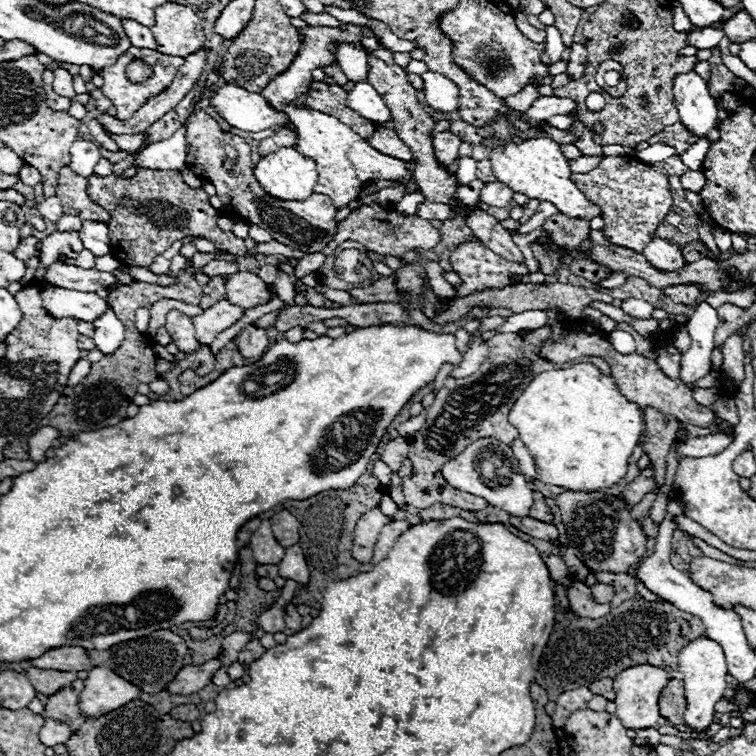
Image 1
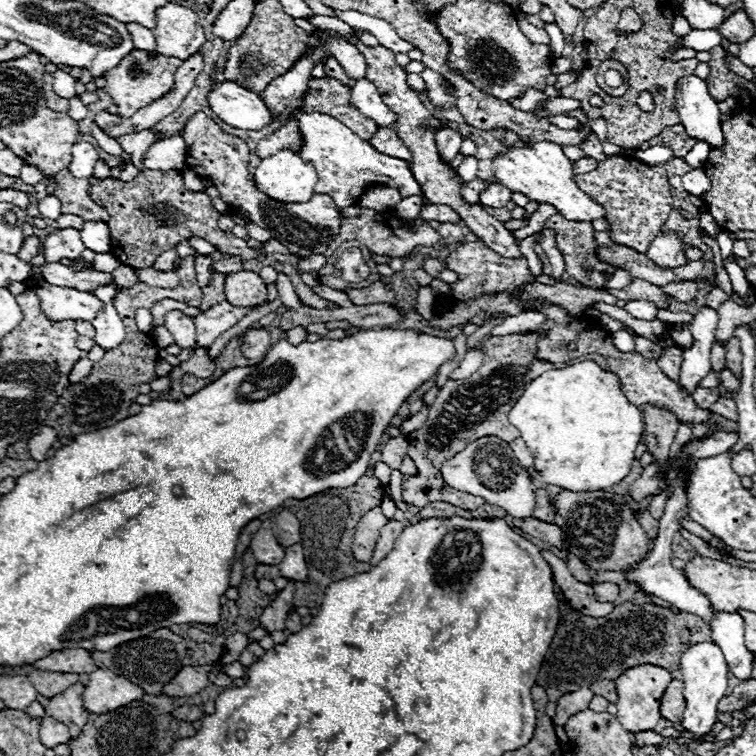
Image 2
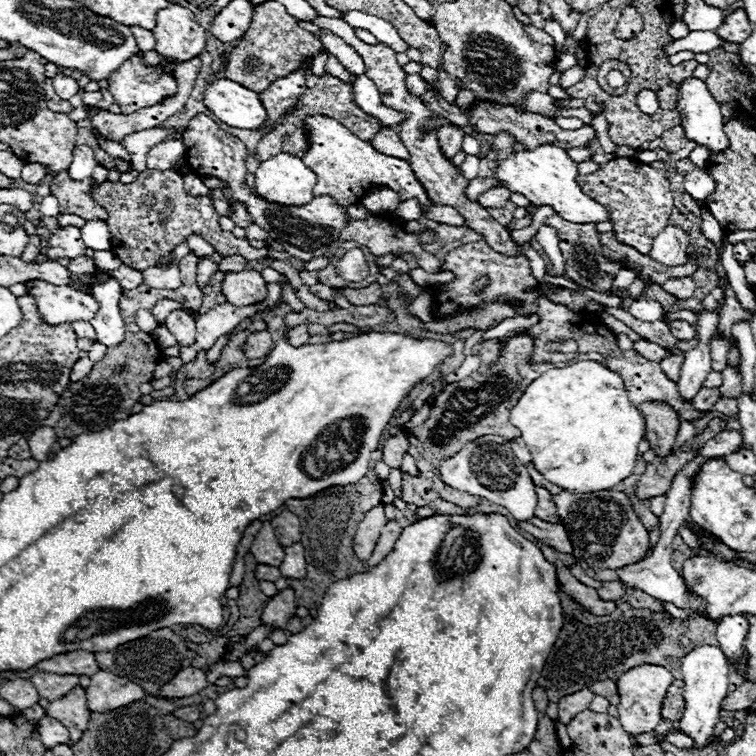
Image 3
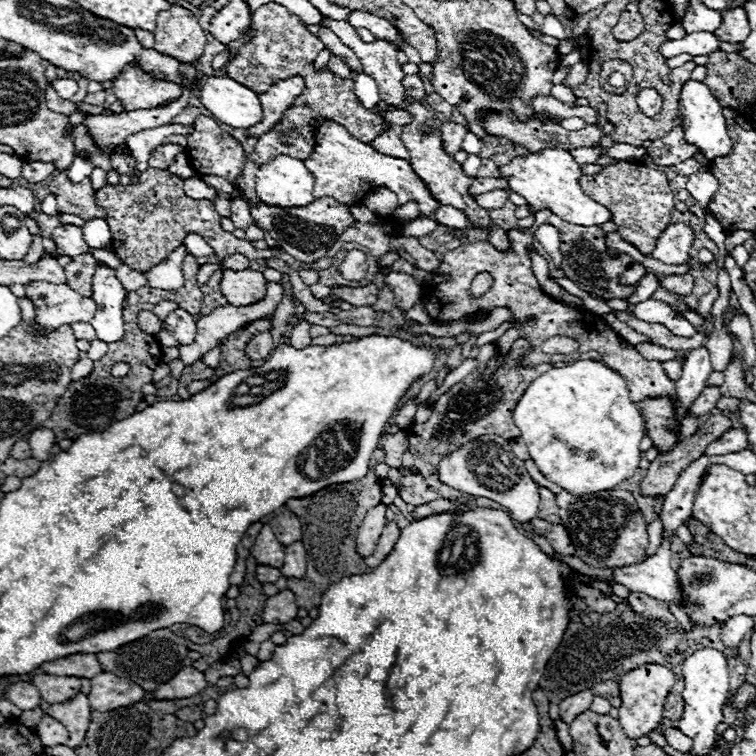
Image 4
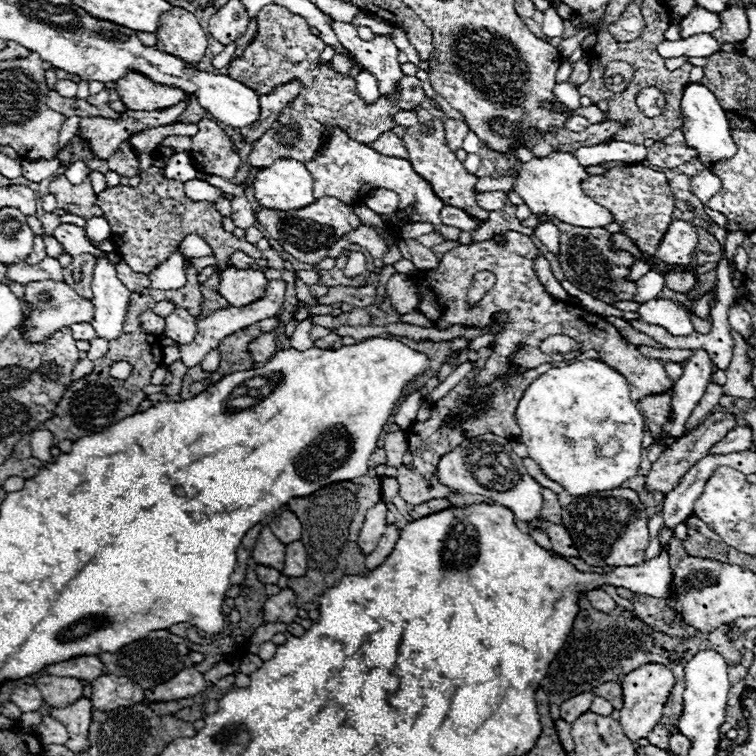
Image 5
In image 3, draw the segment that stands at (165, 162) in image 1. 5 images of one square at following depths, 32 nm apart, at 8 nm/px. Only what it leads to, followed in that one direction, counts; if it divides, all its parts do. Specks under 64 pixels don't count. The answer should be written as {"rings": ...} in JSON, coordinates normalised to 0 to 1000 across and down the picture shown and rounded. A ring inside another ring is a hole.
{"rings":[[[222,185],[206,190],[196,204],[196,222],[225,225],[235,209],[243,204],[243,190],[238,185]]]}

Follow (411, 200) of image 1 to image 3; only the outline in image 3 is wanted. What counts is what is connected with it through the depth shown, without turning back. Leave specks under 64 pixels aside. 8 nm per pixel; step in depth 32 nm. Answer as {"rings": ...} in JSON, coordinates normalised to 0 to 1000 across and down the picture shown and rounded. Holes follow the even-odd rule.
{"rings":[[[537,265],[537,267],[526,270],[526,275],[521,278],[521,286],[524,286],[526,291],[534,291],[534,294],[540,294],[540,291],[553,291],[553,288],[558,288],[556,270],[548,267],[548,265]]]}

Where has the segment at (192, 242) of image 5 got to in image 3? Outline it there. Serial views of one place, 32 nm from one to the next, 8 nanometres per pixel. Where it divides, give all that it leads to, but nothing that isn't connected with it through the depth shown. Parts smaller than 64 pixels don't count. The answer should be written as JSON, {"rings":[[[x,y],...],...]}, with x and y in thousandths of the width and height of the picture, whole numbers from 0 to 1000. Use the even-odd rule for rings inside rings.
{"rings":[[[254,310],[254,312],[246,315],[246,323],[249,323],[251,333],[254,333],[257,339],[262,339],[262,341],[270,341],[270,339],[280,339],[280,336],[283,336],[283,328],[280,328],[267,312]]]}

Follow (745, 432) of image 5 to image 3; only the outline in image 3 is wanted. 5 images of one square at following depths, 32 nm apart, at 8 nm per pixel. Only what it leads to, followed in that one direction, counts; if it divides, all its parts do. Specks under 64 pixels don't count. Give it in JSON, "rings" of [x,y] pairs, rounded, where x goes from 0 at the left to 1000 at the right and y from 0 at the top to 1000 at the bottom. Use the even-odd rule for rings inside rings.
{"rings":[[[960,569],[955,571],[950,579],[939,582],[939,587],[934,587],[934,593],[929,593],[926,603],[934,603],[934,606],[942,606],[942,603],[960,603],[966,598],[974,598],[974,595],[981,595],[984,590],[984,577],[979,569]]]}

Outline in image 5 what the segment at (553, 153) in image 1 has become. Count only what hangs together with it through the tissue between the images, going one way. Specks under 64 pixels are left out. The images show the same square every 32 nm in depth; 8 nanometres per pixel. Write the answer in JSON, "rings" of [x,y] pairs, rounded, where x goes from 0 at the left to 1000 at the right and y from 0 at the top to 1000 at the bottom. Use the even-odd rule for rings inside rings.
{"rings":[[[733,201],[730,206],[722,209],[704,209],[701,214],[690,217],[688,212],[683,214],[683,230],[688,230],[688,235],[680,243],[680,251],[693,262],[693,270],[704,278],[704,283],[717,286],[722,283],[725,288],[738,288],[746,296],[757,296],[757,299],[767,299],[767,302],[802,302],[804,296],[812,294],[812,286],[796,275],[794,270],[788,270],[780,259],[775,259],[775,254],[770,251],[770,238],[778,235],[775,222],[751,201]]]}

